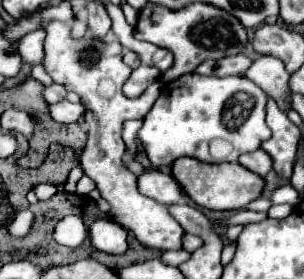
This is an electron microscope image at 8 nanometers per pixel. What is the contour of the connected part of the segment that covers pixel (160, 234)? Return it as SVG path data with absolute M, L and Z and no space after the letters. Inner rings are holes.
M48 21L42 25L42 29L46 31L46 71L52 75L54 83L60 83L68 91L78 93L82 103L88 105L88 113L84 117L84 129L88 129L88 143L82 151L80 165L84 173L96 181L98 191L110 203L110 219L120 223L124 229L132 231L136 239L150 249L182 249L184 231L180 223L170 215L166 205L160 205L138 191L138 177L124 163L124 121L144 119L144 115L160 95L160 83L156 81L140 97L128 99L122 93L122 85L126 77L132 73L132 69L122 61L122 45L118 41L102 41L90 35L72 39L72 27L62 21Z

